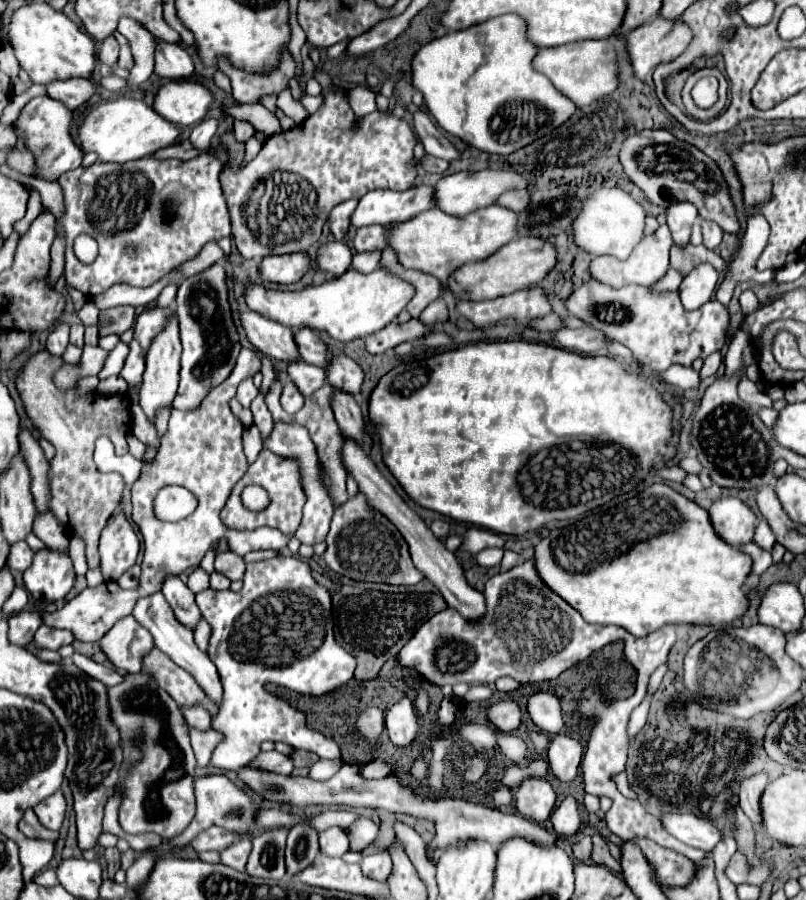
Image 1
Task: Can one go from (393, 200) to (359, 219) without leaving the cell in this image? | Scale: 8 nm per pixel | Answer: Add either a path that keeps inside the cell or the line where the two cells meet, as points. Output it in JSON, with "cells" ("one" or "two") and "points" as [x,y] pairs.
{"cells":"one","points":[[380,208]]}

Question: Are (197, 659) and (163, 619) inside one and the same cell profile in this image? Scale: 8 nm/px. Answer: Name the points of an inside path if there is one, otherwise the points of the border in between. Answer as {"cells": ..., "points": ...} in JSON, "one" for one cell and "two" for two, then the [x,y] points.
{"cells":"one","points":[[174,642]]}

